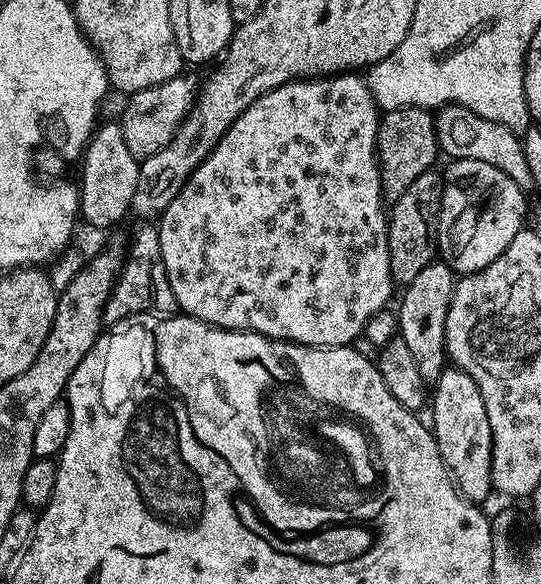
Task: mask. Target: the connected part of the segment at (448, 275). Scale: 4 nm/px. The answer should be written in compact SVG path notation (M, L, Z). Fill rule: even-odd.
M435 262L424 266L411 284L405 285L402 305L398 308L400 337L407 344L415 360L416 370L423 385L437 385L448 364L446 354L446 319L450 299L454 293L456 274L447 263Z

